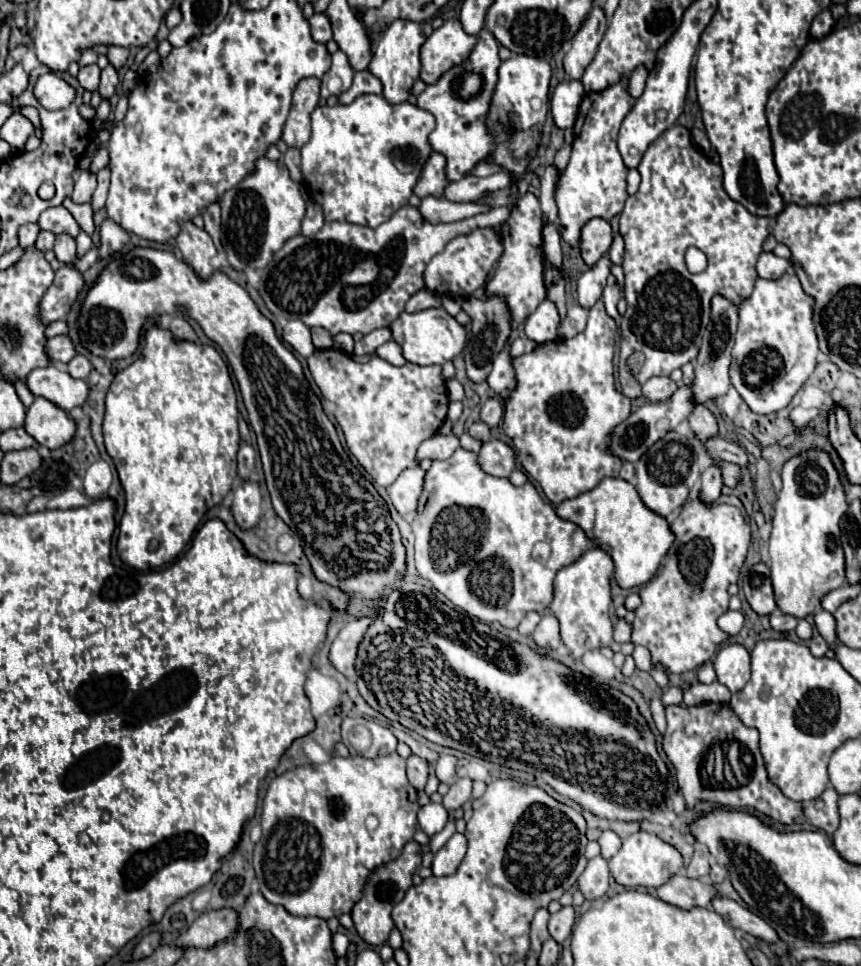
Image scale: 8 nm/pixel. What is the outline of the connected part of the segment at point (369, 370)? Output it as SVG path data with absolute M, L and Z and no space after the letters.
M322 349L322 351L316 351L312 357L308 357L308 367L322 395L338 407L334 411L334 417L344 431L350 453L382 487L392 485L404 469L418 465L418 459L416 459L418 445L424 439L432 437L440 429L442 421L446 419L448 393L442 377L442 365L422 367L422 365L406 363L402 367L396 367L380 357L372 357L368 363L356 363L338 349Z

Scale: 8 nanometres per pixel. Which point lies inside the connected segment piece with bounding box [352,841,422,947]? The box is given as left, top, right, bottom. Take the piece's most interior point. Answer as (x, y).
(387, 886)

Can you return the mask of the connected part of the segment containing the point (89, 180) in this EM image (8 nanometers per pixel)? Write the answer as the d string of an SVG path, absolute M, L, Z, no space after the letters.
M82 171L80 177L76 179L74 193L72 193L70 199L74 203L90 203L94 189L96 189L96 175L90 173L90 171Z

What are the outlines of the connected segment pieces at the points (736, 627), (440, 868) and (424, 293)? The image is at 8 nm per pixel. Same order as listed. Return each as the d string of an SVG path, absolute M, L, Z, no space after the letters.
M726 611L720 619L718 619L718 627L722 631L726 631L728 635L736 635L744 625L744 615L740 611Z
M454 833L448 839L448 843L438 853L434 853L434 861L432 861L434 875L446 877L446 875L456 873L464 855L466 855L466 837L462 833Z
M428 289L418 291L406 303L406 311L408 313L416 313L416 311L422 311L422 309L430 309L430 307L440 307L440 297L434 295L432 291L428 291Z

